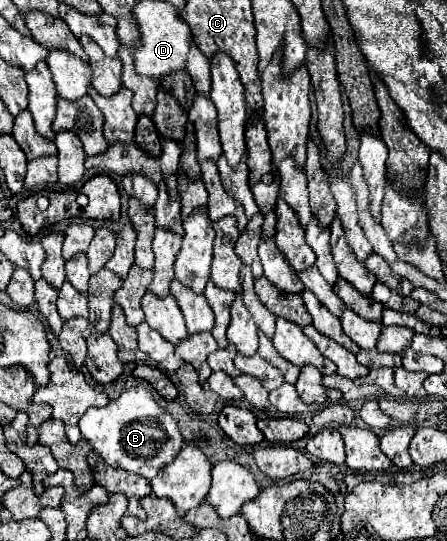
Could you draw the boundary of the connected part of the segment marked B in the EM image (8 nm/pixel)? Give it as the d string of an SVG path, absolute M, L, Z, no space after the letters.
M133 386L119 398L111 400L105 408L89 408L81 420L79 430L91 448L113 468L153 478L165 464L173 462L183 446L177 422L163 410L145 386Z

